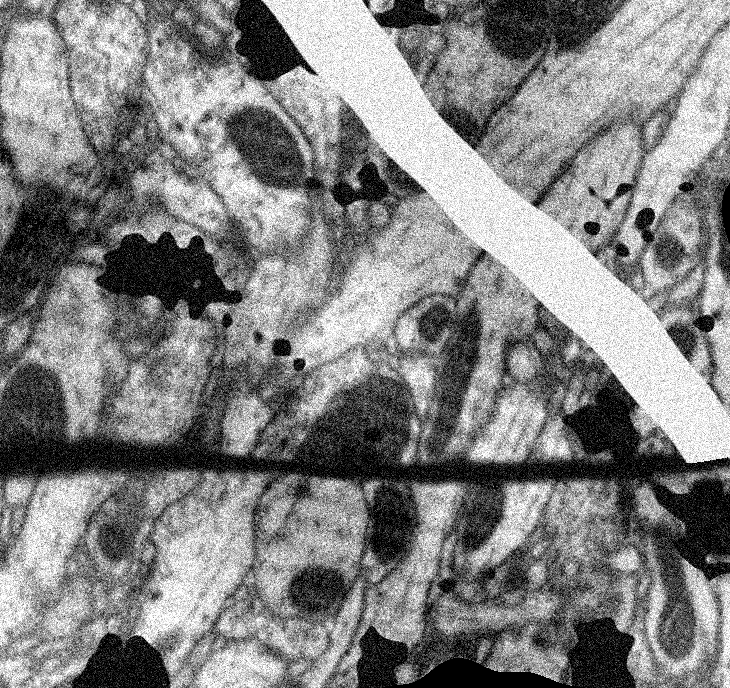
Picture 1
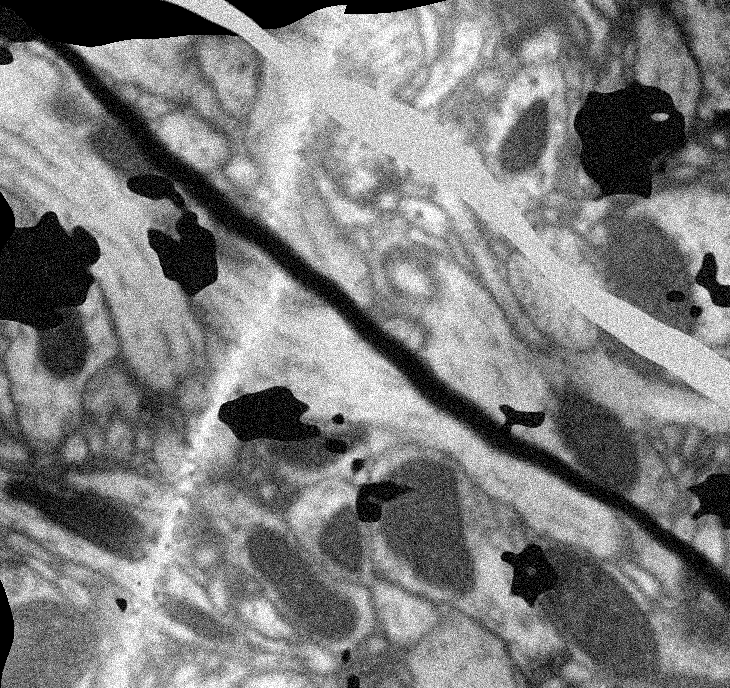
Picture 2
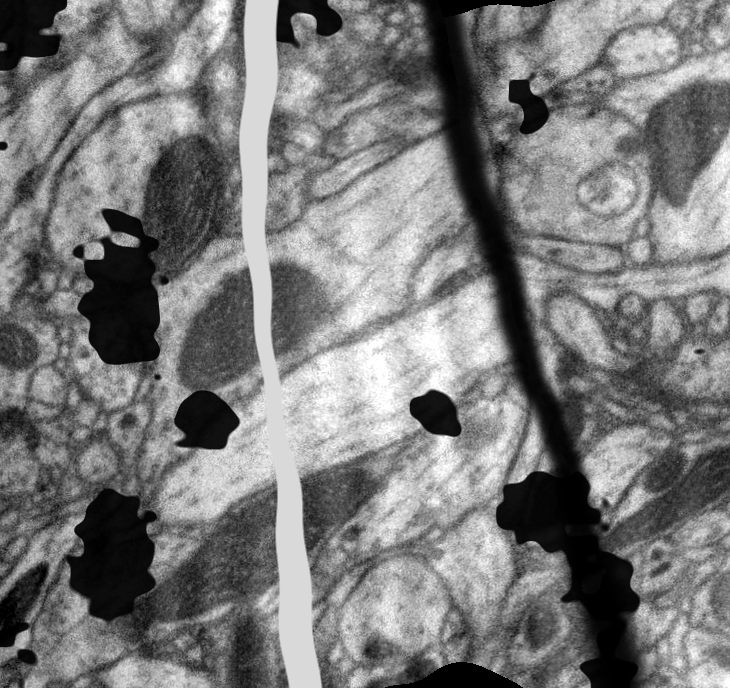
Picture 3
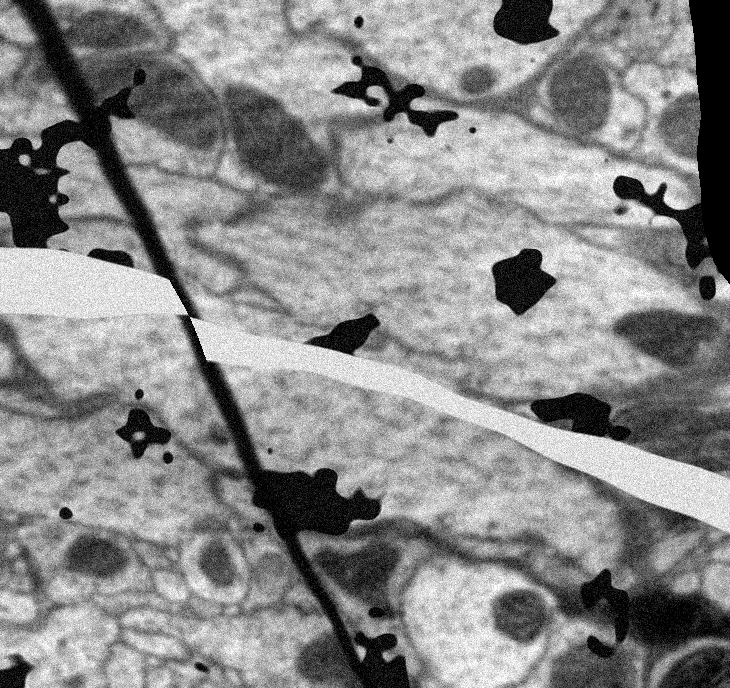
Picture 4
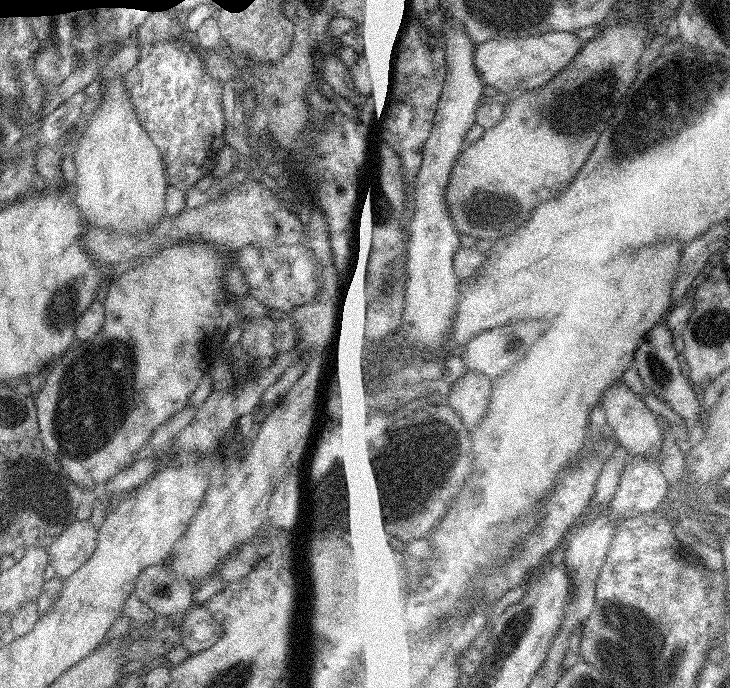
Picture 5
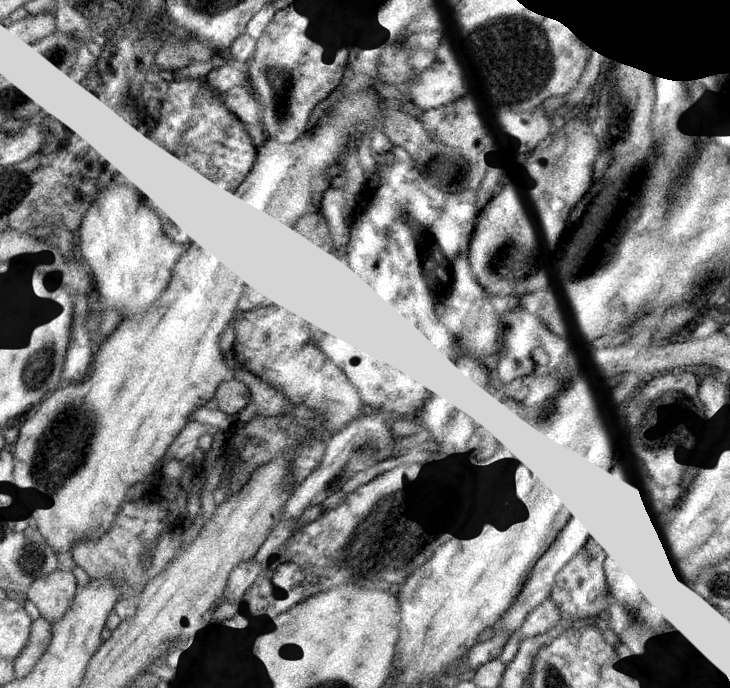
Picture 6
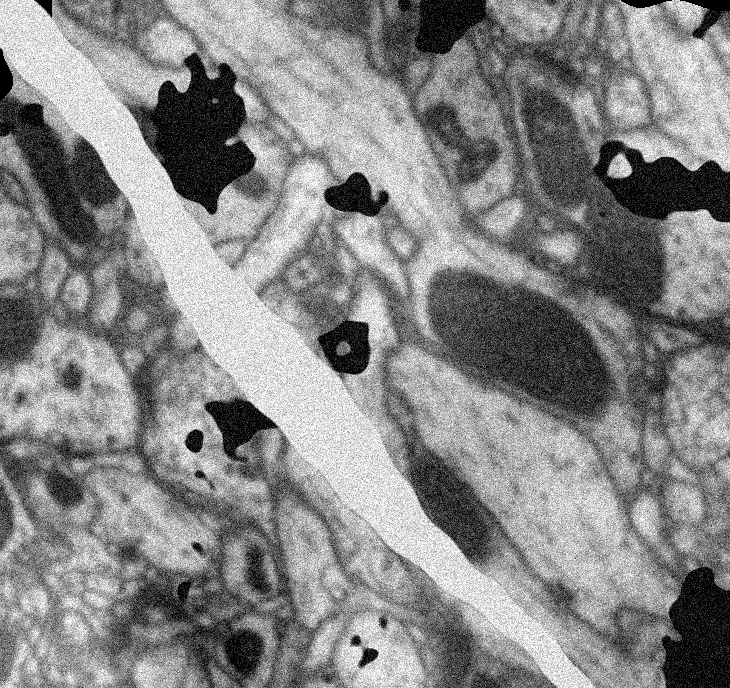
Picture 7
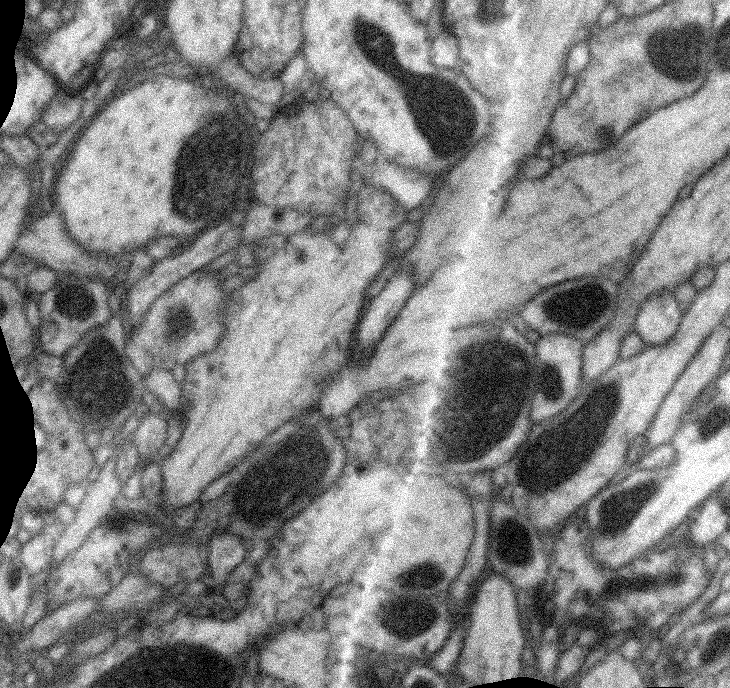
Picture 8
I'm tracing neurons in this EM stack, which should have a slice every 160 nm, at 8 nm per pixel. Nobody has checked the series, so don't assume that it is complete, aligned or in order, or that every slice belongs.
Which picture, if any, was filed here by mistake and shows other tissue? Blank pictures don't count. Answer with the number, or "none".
4

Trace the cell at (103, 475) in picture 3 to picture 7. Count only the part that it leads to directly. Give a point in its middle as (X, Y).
(685, 505)

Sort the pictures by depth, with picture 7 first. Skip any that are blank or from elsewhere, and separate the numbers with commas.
7, 3, 2, 8, 1, 5, 6

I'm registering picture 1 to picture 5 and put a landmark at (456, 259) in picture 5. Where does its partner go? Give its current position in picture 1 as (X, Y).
(382, 228)

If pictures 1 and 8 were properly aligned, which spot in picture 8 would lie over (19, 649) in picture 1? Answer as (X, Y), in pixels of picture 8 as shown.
(127, 604)

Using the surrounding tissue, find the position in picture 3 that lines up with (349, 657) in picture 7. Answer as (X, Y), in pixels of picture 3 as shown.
(424, 606)

